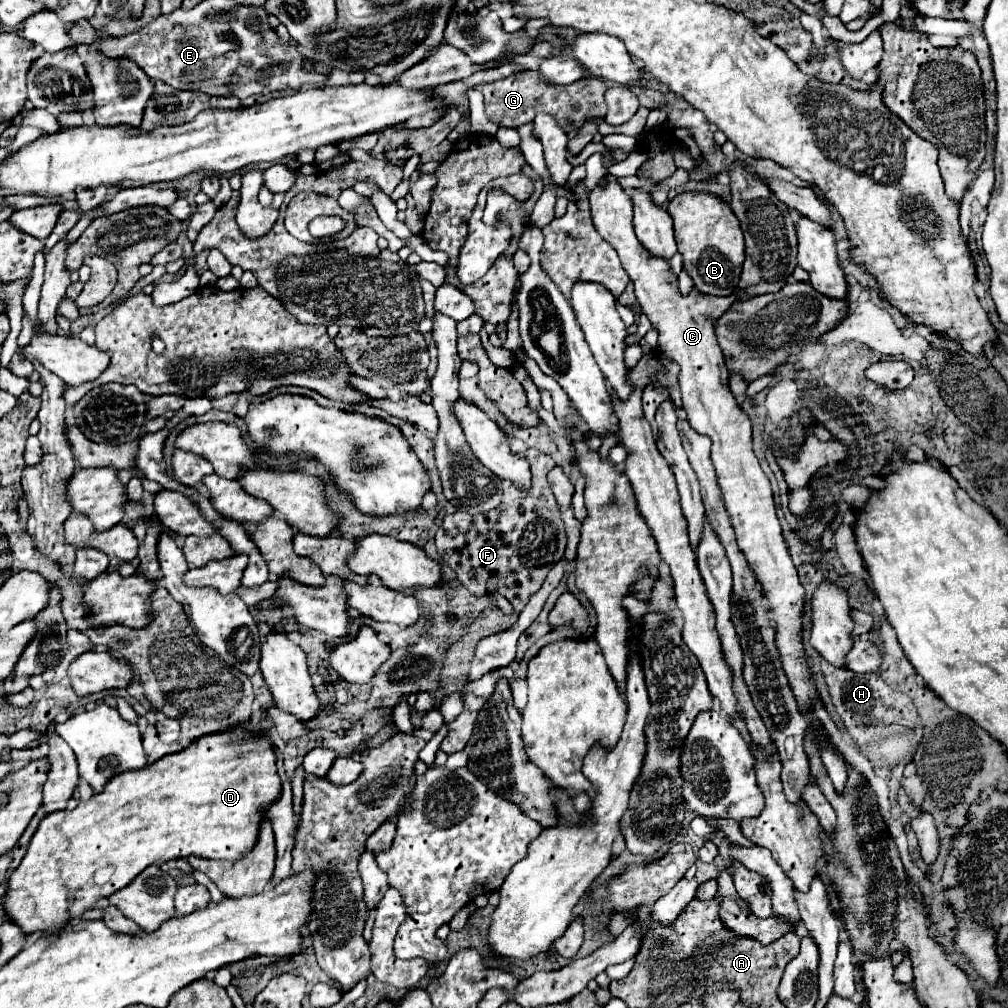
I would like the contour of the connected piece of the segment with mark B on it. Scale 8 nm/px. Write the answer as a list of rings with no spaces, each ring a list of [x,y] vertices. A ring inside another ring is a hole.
[[[684,191],[668,201],[666,211],[674,221],[674,235],[684,271],[692,277],[694,287],[708,295],[730,295],[738,287],[744,263],[744,235],[728,203],[716,195]]]

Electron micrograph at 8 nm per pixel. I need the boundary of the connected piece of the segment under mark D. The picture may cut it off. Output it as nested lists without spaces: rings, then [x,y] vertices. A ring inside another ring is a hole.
[[[228,731],[206,735],[184,751],[164,755],[156,763],[142,767],[142,771],[116,775],[102,793],[92,795],[74,809],[46,815],[32,835],[24,859],[8,879],[8,891],[2,897],[6,917],[26,935],[40,933],[46,937],[58,933],[82,913],[98,907],[102,899],[126,887],[154,861],[188,855],[206,859],[242,859],[254,847],[262,813],[280,793],[280,779],[274,765],[276,755],[266,739],[254,739],[254,751],[250,751],[250,755],[230,755],[230,751],[226,751],[226,739],[230,739]]]

